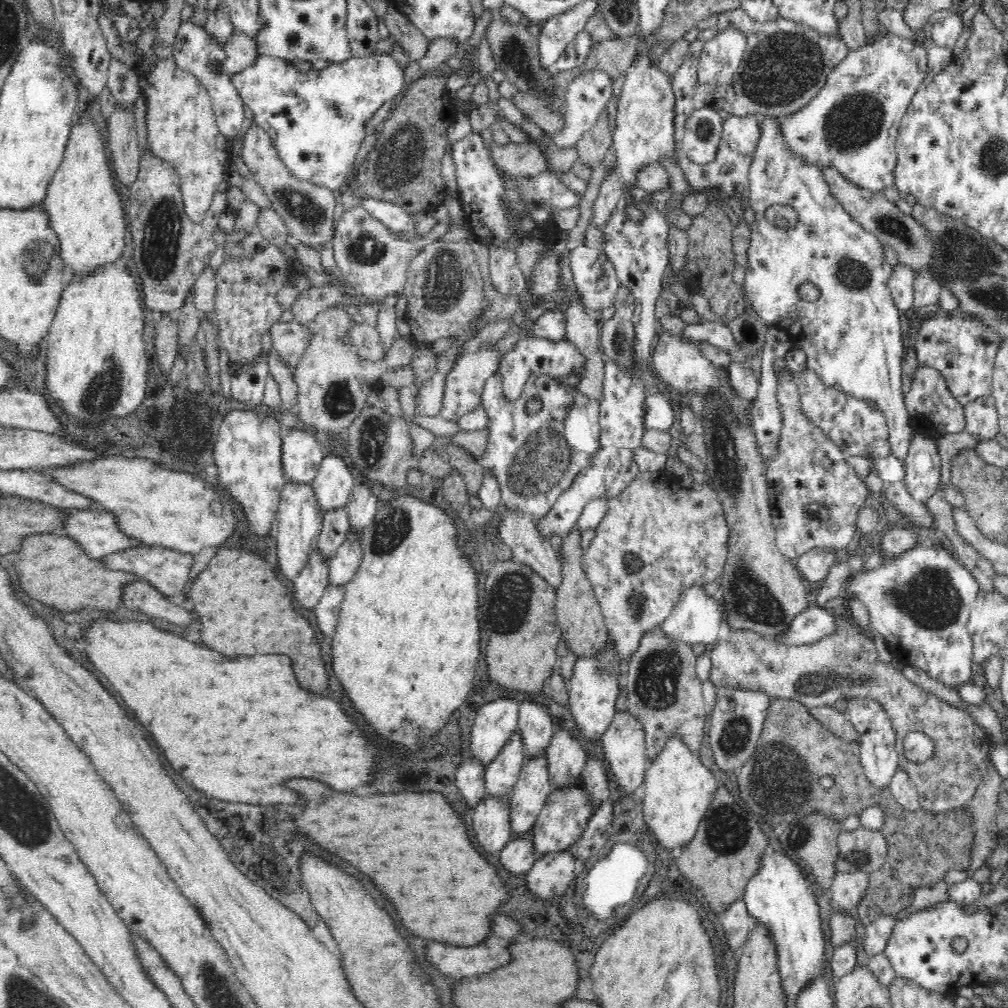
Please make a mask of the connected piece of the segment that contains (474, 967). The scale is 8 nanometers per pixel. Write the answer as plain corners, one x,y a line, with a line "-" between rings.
498,914
498,916
492,918
492,928
490,928
488,938
484,938
480,944
474,944
468,946
468,948
456,948
456,946
432,942
432,946
424,954
424,960
428,964
432,964
433,971
436,973
440,971
442,974
454,976
458,979
476,976
488,972
490,969
496,968
497,965
504,964
504,960
508,960
508,952
504,952
504,948
513,939
512,936
516,932
520,932
520,926

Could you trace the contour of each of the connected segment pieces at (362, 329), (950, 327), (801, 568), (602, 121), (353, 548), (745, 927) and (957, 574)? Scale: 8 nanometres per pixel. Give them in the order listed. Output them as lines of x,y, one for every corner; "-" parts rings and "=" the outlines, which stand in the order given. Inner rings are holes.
350,319
347,327
341,335
342,341
348,347
356,349
356,355
360,361
384,361
390,347
386,347
378,339
378,331
375,326
367,322
=
958,307
955,310
950,310
950,312
938,309
934,313
934,318
928,318
924,322
918,322
913,316
913,311
910,312
909,317
910,322
904,319
903,338
905,344
910,342
909,346
912,346
912,350
916,352
918,367
928,367
938,371
943,376
948,391
962,406
979,399
981,396
993,394
995,358
1002,338
995,331
995,328
983,322
982,316
972,316
971,312
963,312
963,309
=
813,548
797,558
796,567
799,576
808,582
816,584
830,573
830,567
834,565
835,552
=
605,109
596,125
587,131
577,143
578,161
591,168
597,167
606,157
613,145
612,131
609,126
609,114
=
348,533
346,540
338,547
336,554
328,560
328,581
330,586
342,588
352,580
358,572
363,552
360,539
=
743,899
732,903
720,916
720,932
724,934
724,942
730,952
740,952
743,944
748,940
754,921
748,915
748,909
=
938,544
931,548
916,546
891,563
884,563
868,574
854,577
845,597
863,603
869,612
869,625
884,637
894,660
904,667
920,668
936,682
958,692
968,681
973,680
976,673
972,664
973,645
967,625
979,592
978,582
970,570
948,553
947,548

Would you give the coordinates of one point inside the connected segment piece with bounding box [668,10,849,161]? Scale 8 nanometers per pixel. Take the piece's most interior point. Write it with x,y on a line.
785,65

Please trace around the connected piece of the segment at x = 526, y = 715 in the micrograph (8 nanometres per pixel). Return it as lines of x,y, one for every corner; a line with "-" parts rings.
524,700
519,704
517,732
520,733
520,741
522,741
524,762
544,755
557,730
548,710
547,706
530,700

